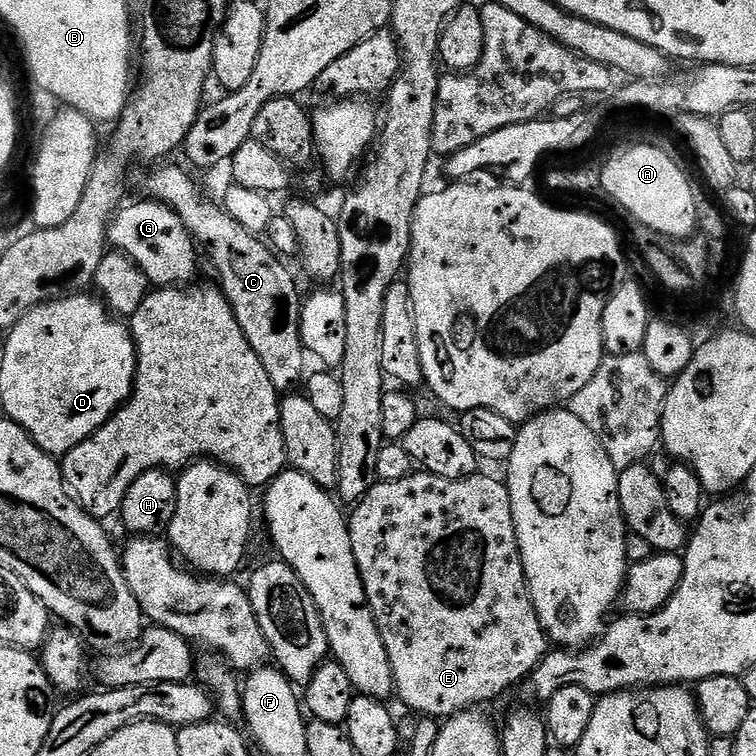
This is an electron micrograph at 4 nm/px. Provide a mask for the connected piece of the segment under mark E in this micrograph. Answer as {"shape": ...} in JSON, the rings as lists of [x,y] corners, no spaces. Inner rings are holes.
{"shape":[[[420,470],[402,478],[402,482],[377,482],[351,512],[347,517],[350,546],[354,546],[354,558],[362,574],[362,586],[366,590],[368,605],[372,607],[374,622],[382,634],[382,642],[386,642],[386,654],[390,654],[390,670],[394,670],[396,683],[395,695],[400,695],[401,702],[410,711],[418,712],[421,717],[447,718],[458,712],[476,710],[484,706],[480,704],[488,704],[491,700],[498,699],[503,692],[510,691],[515,684],[520,684],[523,680],[525,683],[531,677],[548,655],[550,641],[530,598],[528,579],[524,573],[522,554],[514,530],[514,514],[510,506],[508,485],[503,479],[495,480],[492,476],[477,474],[468,476],[465,480],[447,480]]]}

